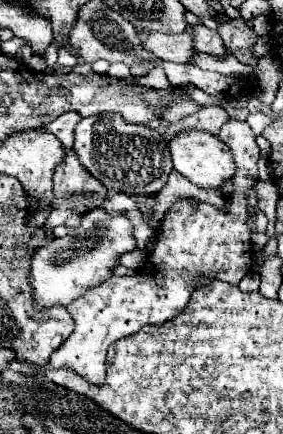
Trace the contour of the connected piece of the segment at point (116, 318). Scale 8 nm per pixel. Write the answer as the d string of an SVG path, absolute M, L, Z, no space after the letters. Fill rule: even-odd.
M228 120L220 130L220 138L236 160L236 176L232 180L236 192L226 200L228 212L204 202L198 202L198 210L192 210L186 200L178 200L178 206L164 214L162 232L158 232L158 250L152 254L152 272L136 272L134 276L124 278L114 276L74 300L68 306L68 312L76 320L76 328L50 356L50 362L46 364L48 370L68 368L88 382L102 386L106 378L106 350L112 342L138 332L144 324L164 324L166 320L172 320L186 308L196 286L216 278L238 284L252 270L254 254L250 230L246 226L248 204L244 192L258 182L256 162L260 158L260 148L250 126L238 120Z

